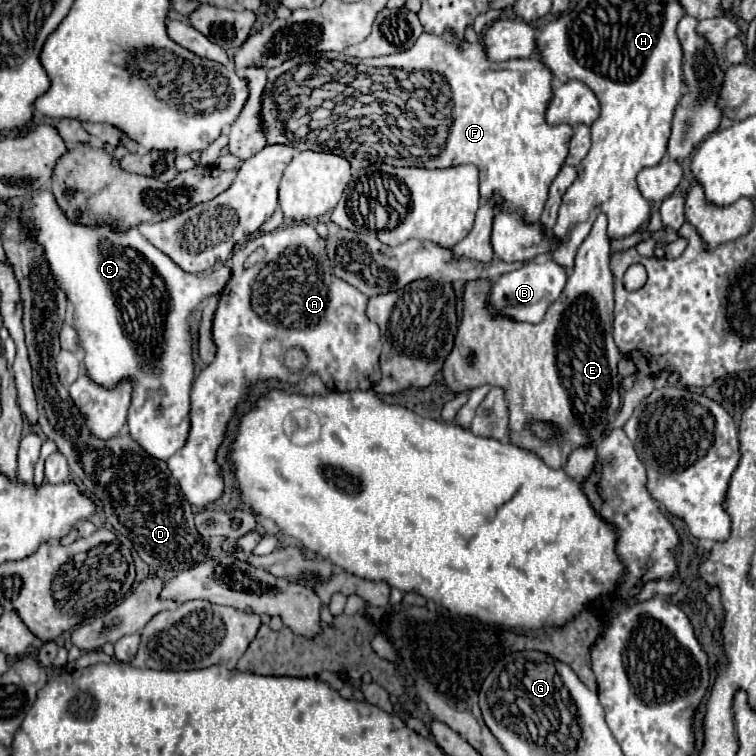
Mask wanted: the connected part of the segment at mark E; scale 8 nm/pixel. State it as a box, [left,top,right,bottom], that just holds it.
[444,213,620,467]

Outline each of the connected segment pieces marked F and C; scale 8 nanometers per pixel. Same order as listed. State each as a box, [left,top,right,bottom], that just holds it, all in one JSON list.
[[342,33,572,223],[22,191,230,459]]

